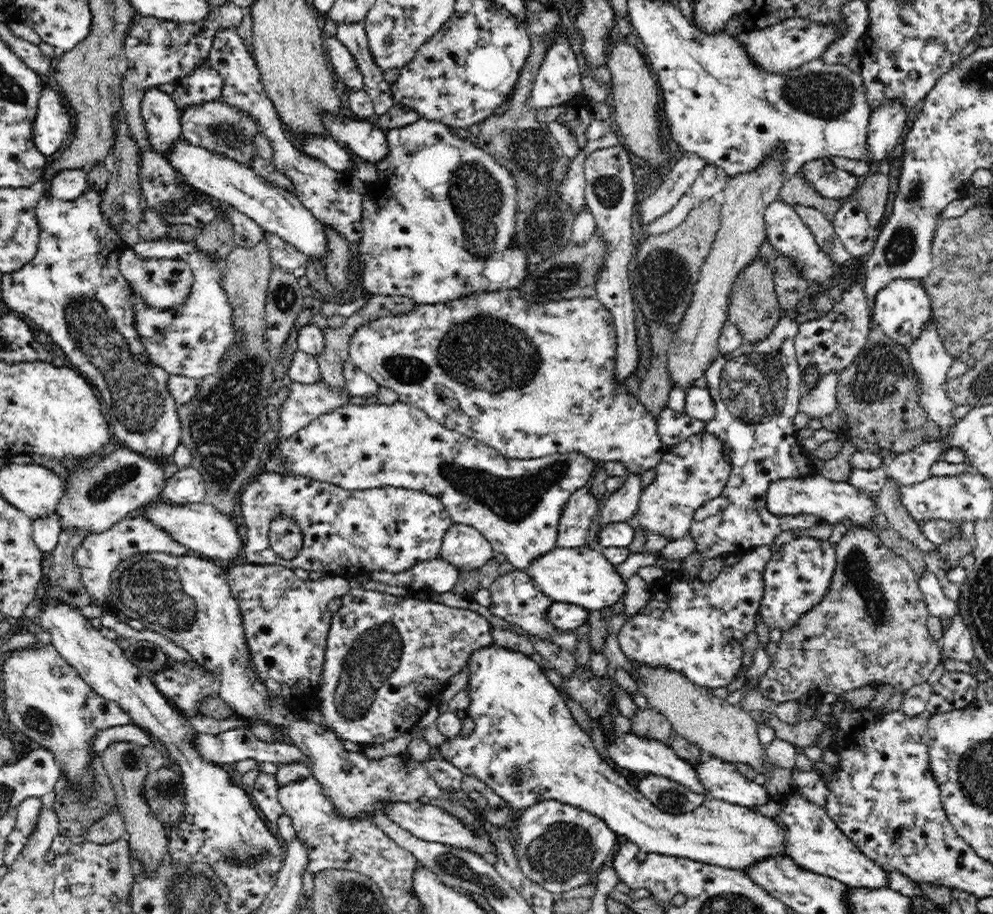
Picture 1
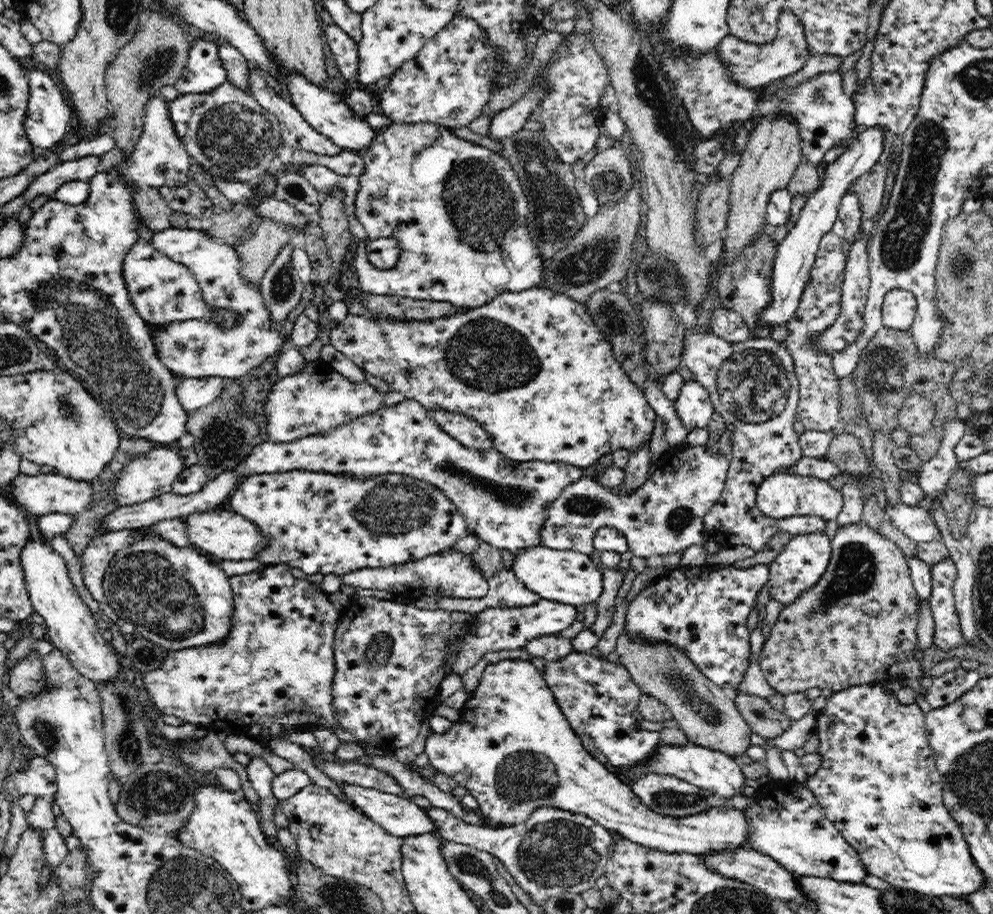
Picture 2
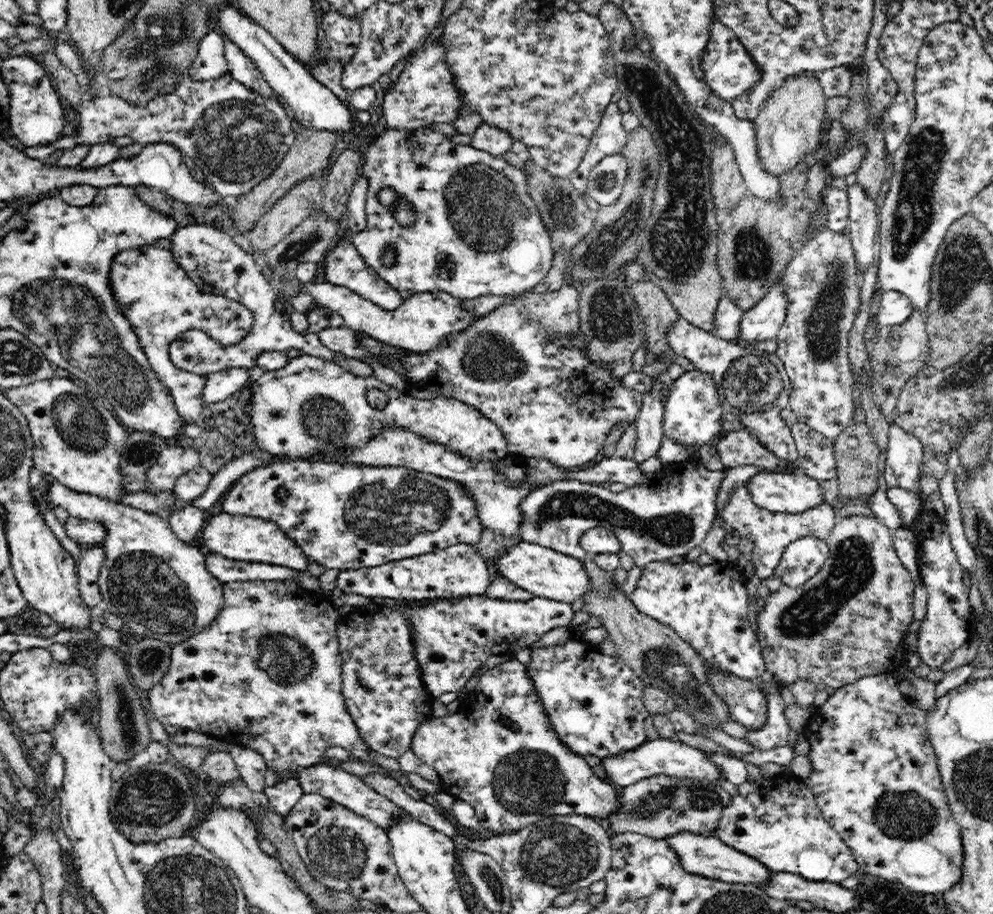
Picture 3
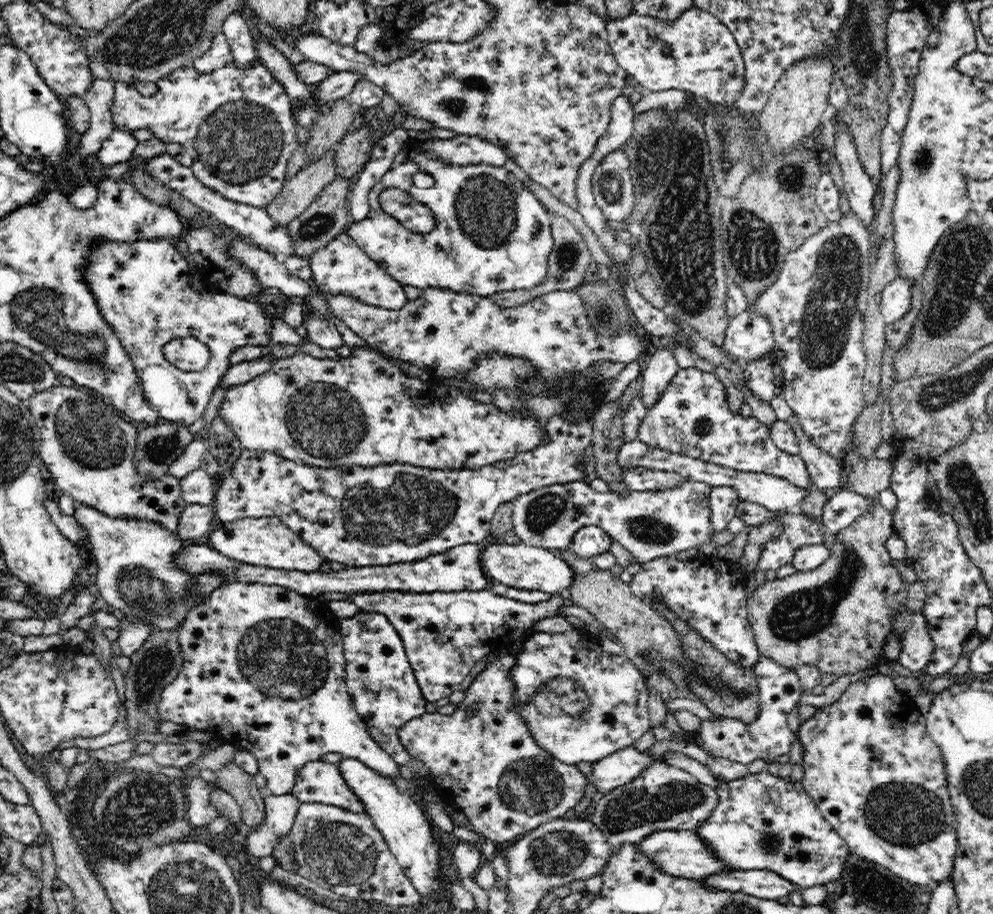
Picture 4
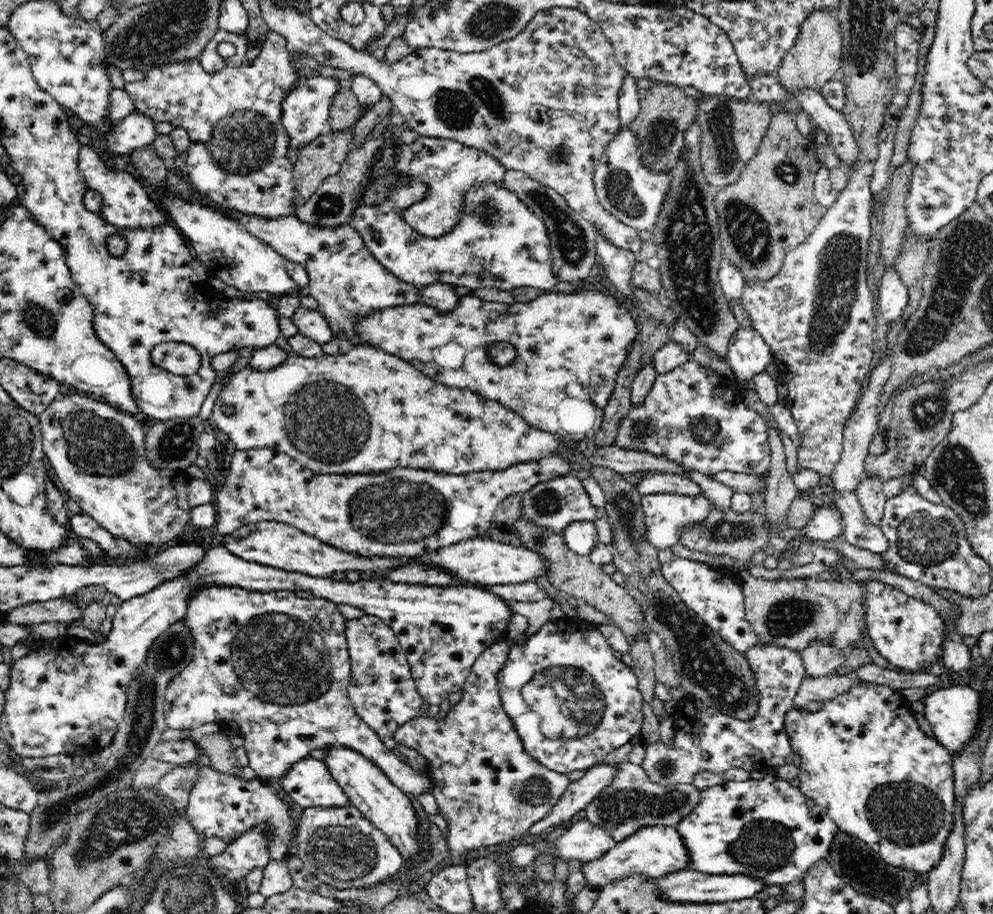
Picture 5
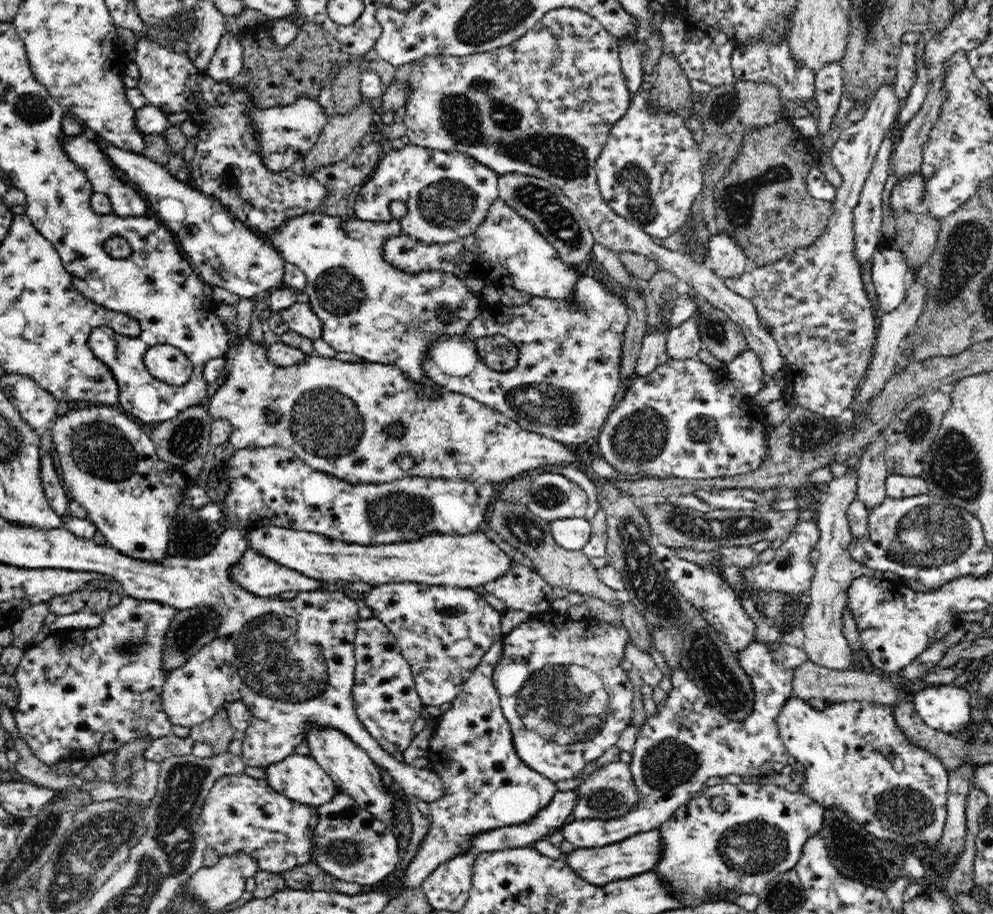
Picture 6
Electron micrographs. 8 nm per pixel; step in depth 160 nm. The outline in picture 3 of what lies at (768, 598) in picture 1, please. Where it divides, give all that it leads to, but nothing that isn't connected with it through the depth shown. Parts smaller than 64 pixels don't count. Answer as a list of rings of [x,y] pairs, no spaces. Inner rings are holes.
[[[806,536],[790,542],[782,552],[782,558],[774,570],[781,578],[782,585],[799,587],[810,580],[829,558],[827,541],[814,536]]]

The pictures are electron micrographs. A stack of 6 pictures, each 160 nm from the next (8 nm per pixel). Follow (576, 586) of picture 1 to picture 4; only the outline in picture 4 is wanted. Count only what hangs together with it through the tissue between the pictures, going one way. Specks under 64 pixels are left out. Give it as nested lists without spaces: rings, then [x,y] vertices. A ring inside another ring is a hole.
[[[524,543],[482,545],[481,565],[493,582],[527,591],[540,591],[552,597],[567,596],[573,586],[573,569],[557,552]]]

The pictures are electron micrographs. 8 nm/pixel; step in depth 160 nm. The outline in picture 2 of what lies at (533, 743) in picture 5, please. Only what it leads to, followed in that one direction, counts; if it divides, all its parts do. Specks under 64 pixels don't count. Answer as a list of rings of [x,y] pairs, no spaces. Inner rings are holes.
[[[573,652],[556,662],[546,662],[541,674],[574,732],[578,736],[590,736],[595,748],[608,758],[611,765],[636,768],[656,758],[659,732],[642,729],[632,715],[643,693],[624,666],[592,656],[589,652]]]

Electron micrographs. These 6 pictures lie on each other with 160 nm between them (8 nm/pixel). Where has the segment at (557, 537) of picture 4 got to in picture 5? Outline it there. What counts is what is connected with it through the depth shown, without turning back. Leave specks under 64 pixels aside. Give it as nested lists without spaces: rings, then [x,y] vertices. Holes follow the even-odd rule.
[[[564,475],[556,479],[547,480],[545,483],[534,485],[522,496],[523,516],[538,526],[542,526],[550,531],[561,535],[561,532],[568,528],[570,523],[578,521],[592,521],[598,517],[606,517],[605,511],[596,511],[590,503],[590,497],[584,486],[577,477]],[[685,494],[642,495],[642,514],[646,523],[646,542],[657,549],[670,548],[680,542],[681,532],[686,527],[696,527],[711,511],[711,502],[702,494],[686,496]]]

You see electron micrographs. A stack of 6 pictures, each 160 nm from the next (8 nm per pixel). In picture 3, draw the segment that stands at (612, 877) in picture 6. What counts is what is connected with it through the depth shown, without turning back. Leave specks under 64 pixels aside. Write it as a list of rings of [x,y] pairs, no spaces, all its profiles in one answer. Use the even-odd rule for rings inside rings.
[[[686,831],[666,837],[665,841],[680,856],[682,868],[686,872],[718,879],[725,883],[756,885],[758,887],[769,883],[769,878],[772,876],[772,870],[762,864],[760,860],[754,860],[754,857],[748,856],[744,852],[738,852],[738,849],[724,844],[713,834],[701,835]]]

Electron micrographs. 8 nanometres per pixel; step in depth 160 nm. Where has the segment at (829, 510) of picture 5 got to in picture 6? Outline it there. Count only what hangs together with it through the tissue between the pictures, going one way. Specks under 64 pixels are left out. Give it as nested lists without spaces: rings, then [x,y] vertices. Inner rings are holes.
[[[815,519],[799,521],[787,539],[776,544],[775,557],[768,563],[759,562],[755,567],[742,569],[741,576],[751,588],[761,588],[764,592],[784,592],[785,596],[804,596],[809,591],[814,576],[815,563],[810,560],[810,552],[816,548],[819,539],[818,525]]]

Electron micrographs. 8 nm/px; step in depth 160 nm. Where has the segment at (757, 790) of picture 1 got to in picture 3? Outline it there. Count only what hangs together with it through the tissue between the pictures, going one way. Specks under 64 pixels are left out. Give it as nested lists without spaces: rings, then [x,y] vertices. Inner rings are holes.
[[[658,738],[647,740],[633,751],[625,752],[624,755],[611,756],[602,760],[606,777],[618,788],[634,784],[650,776],[672,776],[678,779],[700,780],[716,783],[718,780],[726,780],[722,777],[720,769],[710,761],[708,753],[690,747],[677,739]]]

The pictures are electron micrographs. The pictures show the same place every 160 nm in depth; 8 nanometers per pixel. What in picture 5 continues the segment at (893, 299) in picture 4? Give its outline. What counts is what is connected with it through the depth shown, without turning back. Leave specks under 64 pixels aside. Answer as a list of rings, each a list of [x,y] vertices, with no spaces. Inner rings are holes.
[[[886,265],[882,275],[882,282],[880,282],[880,290],[878,290],[878,310],[882,314],[882,318],[889,323],[898,320],[904,312],[908,301],[908,288],[902,283],[902,278],[898,275],[898,271],[896,271],[895,267]]]

